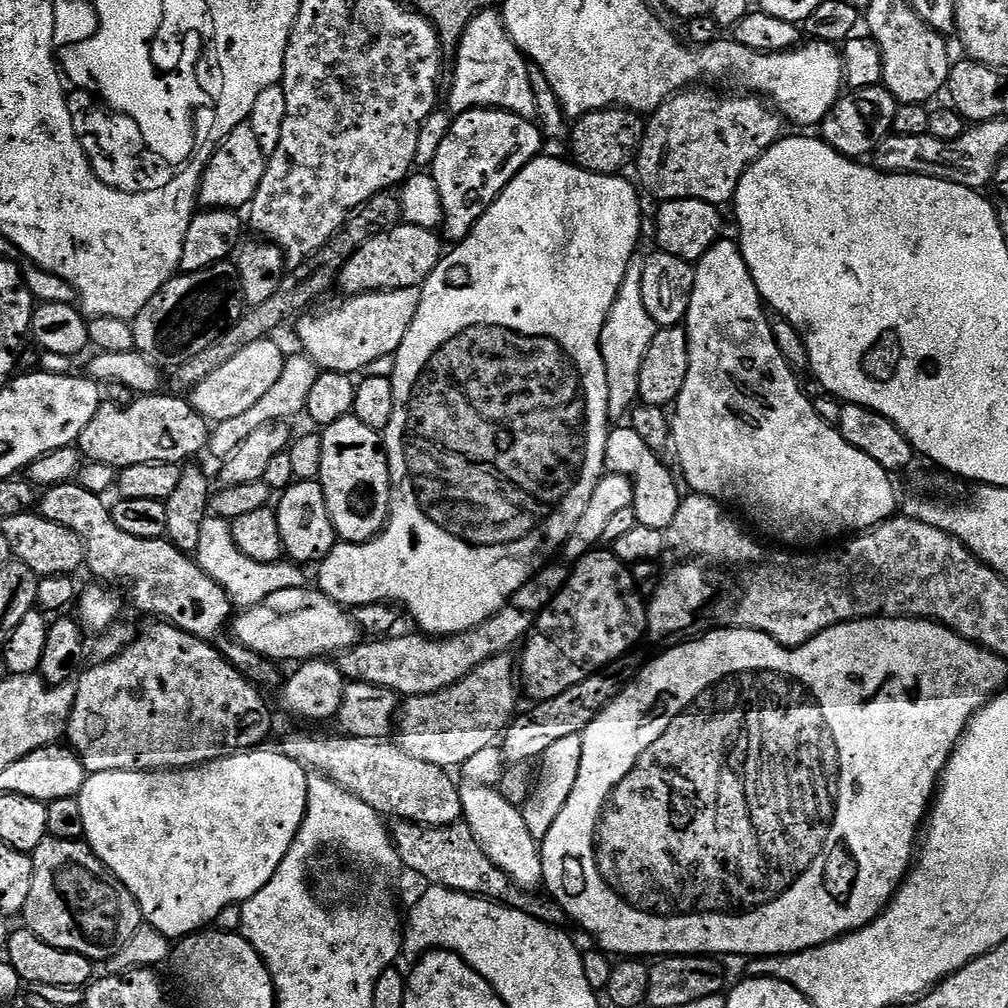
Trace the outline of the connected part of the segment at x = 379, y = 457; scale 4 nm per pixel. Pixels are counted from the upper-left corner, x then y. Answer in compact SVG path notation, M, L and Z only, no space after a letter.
M349 414L338 422L327 425L323 429L320 441L322 442L322 470L319 481L326 494L326 506L330 510L336 535L341 541L349 544L364 544L384 531L394 499L394 478L390 474L388 453L384 451L381 433L363 424L354 414Z

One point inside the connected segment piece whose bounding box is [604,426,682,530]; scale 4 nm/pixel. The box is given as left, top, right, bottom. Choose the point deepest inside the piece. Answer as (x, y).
(657, 498)

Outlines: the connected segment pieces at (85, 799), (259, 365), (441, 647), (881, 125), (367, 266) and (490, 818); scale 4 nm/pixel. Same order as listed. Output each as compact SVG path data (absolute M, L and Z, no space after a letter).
M268 746L253 748L246 752L233 752L230 756L220 756L216 760L207 760L204 764L195 764L192 768L174 768L171 770L133 770L130 772L93 772L82 786L79 794L86 821L84 836L86 843L96 851L96 857L124 883L134 894L137 903L144 911L145 921L151 927L169 938L183 938L207 929L216 921L218 914L231 904L243 905L244 901L254 898L270 878L282 866L282 858L290 850L300 827L308 805L309 773L299 760L290 758L285 752L273 750Z
M269 338L254 342L250 346L246 346L246 350L242 350L242 354L230 358L230 362L226 362L226 366L214 370L214 374L210 374L210 378L206 378L206 382L199 384L190 393L192 407L205 420L219 422L238 418L242 414L246 414L246 410L250 410L250 406L258 406L258 402L262 402L266 398L266 394L270 394L274 390L278 378L282 378L286 352L283 352L274 341L275 339Z
M562 562L545 565L534 577L512 595L508 604L498 614L476 628L459 632L453 636L396 636L368 638L345 652L339 653L340 673L357 684L373 684L389 688L397 697L434 694L466 674L470 674L479 664L495 656L511 653L512 647L519 645L535 626L540 612L561 591L570 575L569 567Z
M880 84L845 91L830 110L830 114L826 114L824 123L819 125L819 135L831 148L844 156L871 157L877 146L892 132L897 107L894 94L890 94L890 90Z
M401 222L389 232L370 238L366 246L362 246L344 263L339 287L344 287L348 296L358 296L362 292L389 292L395 288L420 288L438 266L442 255L441 237L436 235L431 228Z
M468 784L461 787L460 797L462 798L462 810L464 811L463 823L470 826L470 830L478 838L482 850L490 859L500 867L511 880L516 880L521 886L529 890L536 890L541 887L544 871L540 861L540 844L526 830L523 811L519 807L511 805L510 802L495 787L487 784Z

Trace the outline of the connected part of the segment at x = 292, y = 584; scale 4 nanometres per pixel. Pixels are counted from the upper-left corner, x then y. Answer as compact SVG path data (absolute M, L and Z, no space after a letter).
M209 515L207 520L202 522L202 532L199 535L194 559L210 578L214 578L228 591L228 596L241 609L253 608L258 602L270 598L270 594L278 594L278 590L302 588L306 584L301 576L301 569L295 563L263 564L254 562L254 558L246 558L246 554L238 550L232 537L231 523L218 516Z

